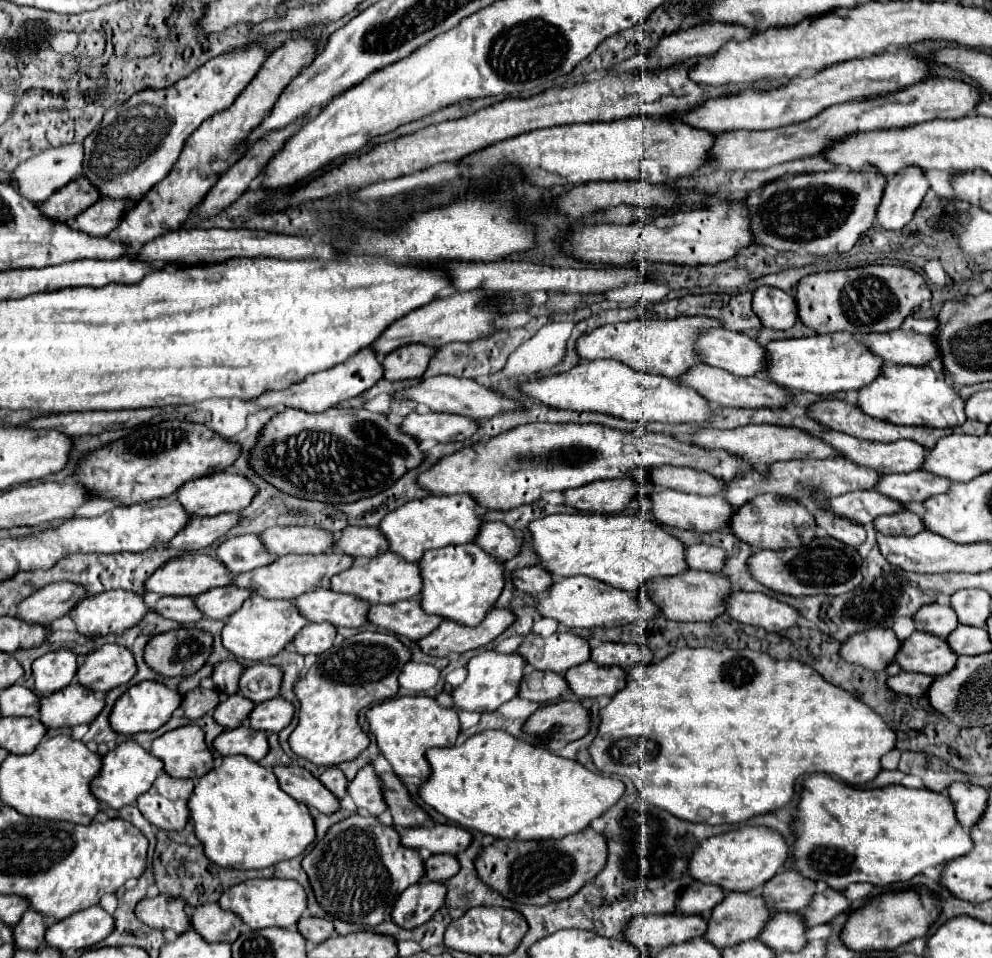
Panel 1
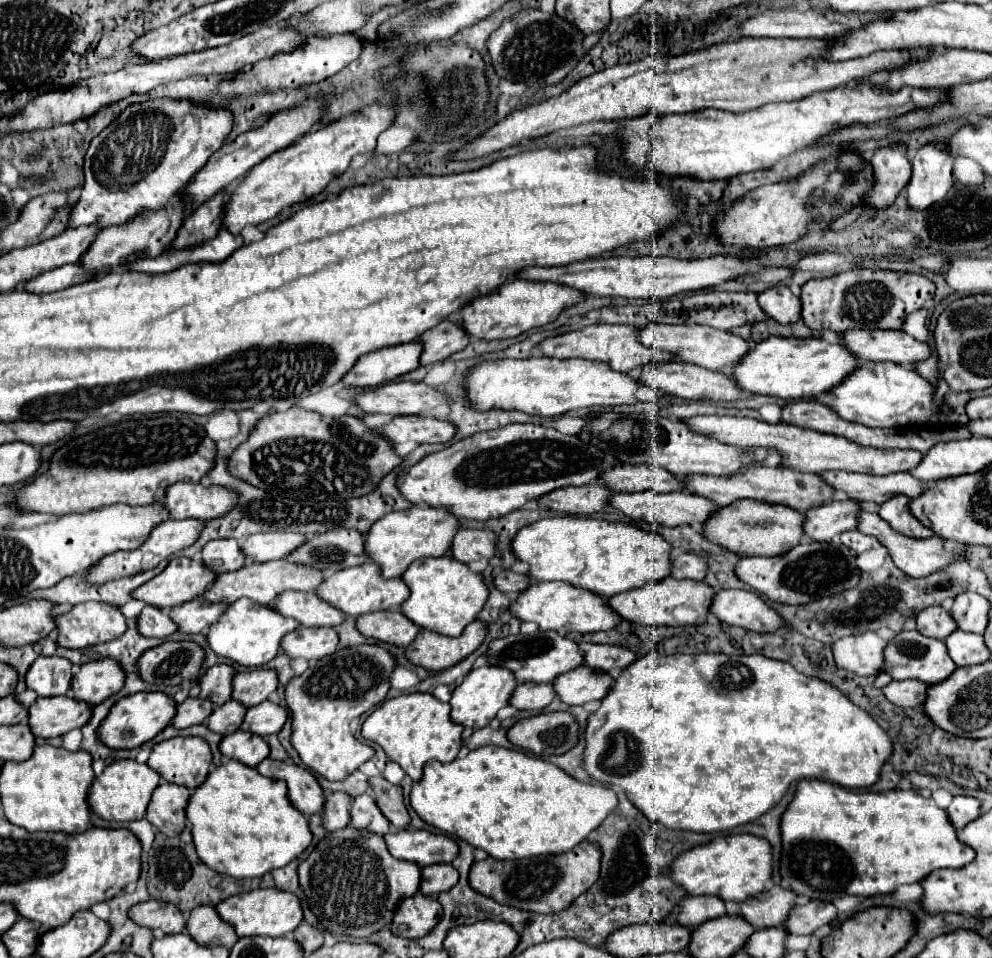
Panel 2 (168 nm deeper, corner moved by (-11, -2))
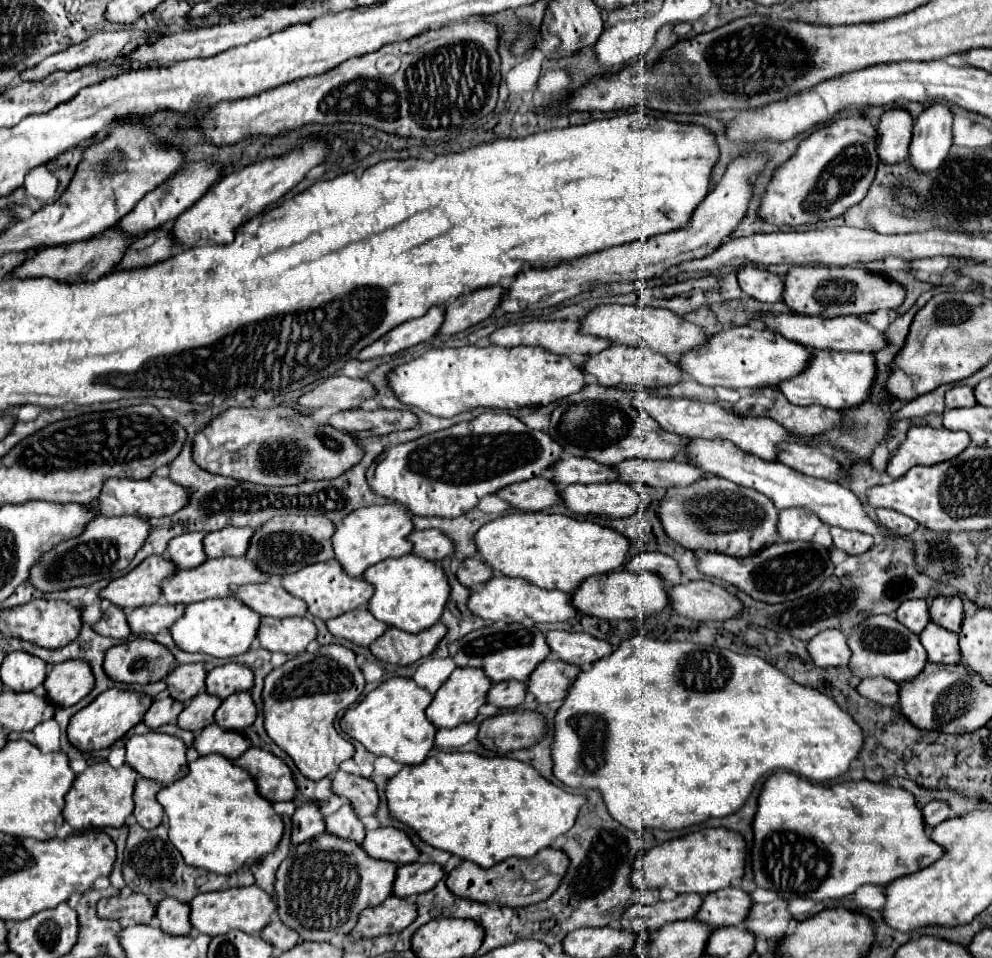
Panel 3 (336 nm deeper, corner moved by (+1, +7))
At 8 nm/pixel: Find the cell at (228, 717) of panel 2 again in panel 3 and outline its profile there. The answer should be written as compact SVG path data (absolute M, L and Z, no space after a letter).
M202 691L190 701L190 705L184 707L184 711L176 719L176 725L180 729L188 729L192 733L198 733L204 727L214 723L214 711L216 711L216 707L220 707L220 703L222 701L218 697L212 697Z

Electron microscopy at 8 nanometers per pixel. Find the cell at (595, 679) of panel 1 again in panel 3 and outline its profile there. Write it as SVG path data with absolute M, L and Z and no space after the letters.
M544 659L528 679L528 693L532 693L538 703L564 699L578 673L580 669L570 663L562 663L560 659Z

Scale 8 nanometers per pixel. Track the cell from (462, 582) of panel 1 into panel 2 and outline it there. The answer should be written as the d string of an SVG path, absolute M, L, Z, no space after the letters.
M452 556L420 558L410 564L402 578L410 588L410 598L402 604L402 612L424 630L434 630L444 636L460 636L478 618L490 596L482 574L470 570L468 564L452 560Z

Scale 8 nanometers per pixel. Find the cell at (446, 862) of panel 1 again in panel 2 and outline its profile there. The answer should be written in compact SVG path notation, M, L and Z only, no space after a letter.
M430 864L422 868L420 892L426 896L438 896L440 892L450 890L458 882L458 870L452 864Z

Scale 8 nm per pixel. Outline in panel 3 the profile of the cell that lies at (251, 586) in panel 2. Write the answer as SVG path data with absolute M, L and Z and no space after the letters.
M220 557L220 559L210 559L204 561L196 569L186 569L186 571L174 571L170 579L162 583L162 595L168 605L190 605L196 601L204 601L210 597L230 597L230 587L232 585L248 585L248 583L262 583L268 581L268 575L260 573L248 559L244 557Z

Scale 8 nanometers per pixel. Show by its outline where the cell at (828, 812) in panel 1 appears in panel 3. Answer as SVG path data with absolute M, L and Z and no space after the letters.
M776 771L766 779L760 791L752 829L754 845L750 861L754 883L778 893L782 899L842 899L862 885L884 887L898 877L932 865L944 855L944 849L928 837L922 813L908 791L866 779L846 783L812 783L790 771Z

